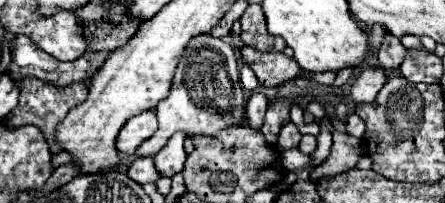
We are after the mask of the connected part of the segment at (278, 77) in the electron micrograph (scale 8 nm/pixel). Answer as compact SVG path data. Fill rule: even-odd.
M242 47L240 55L264 87L278 87L286 81L292 81L302 71L298 63L284 53L260 53L258 49Z

